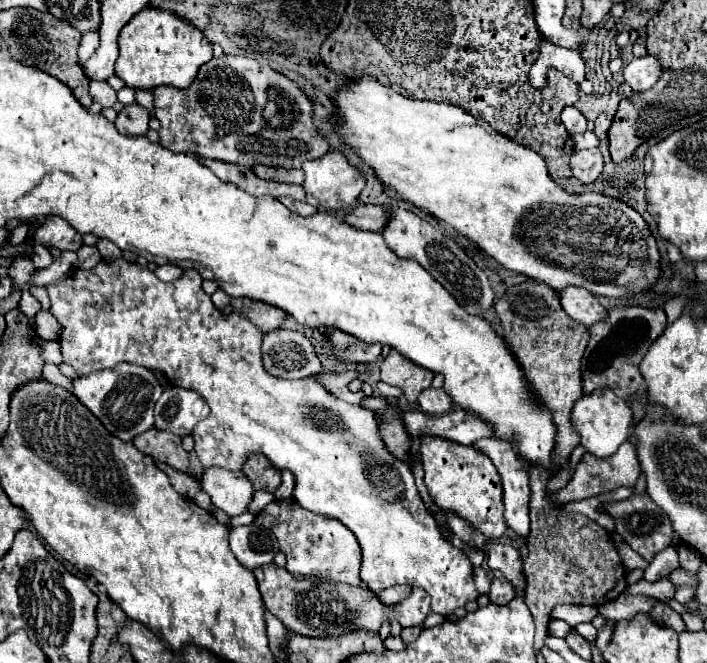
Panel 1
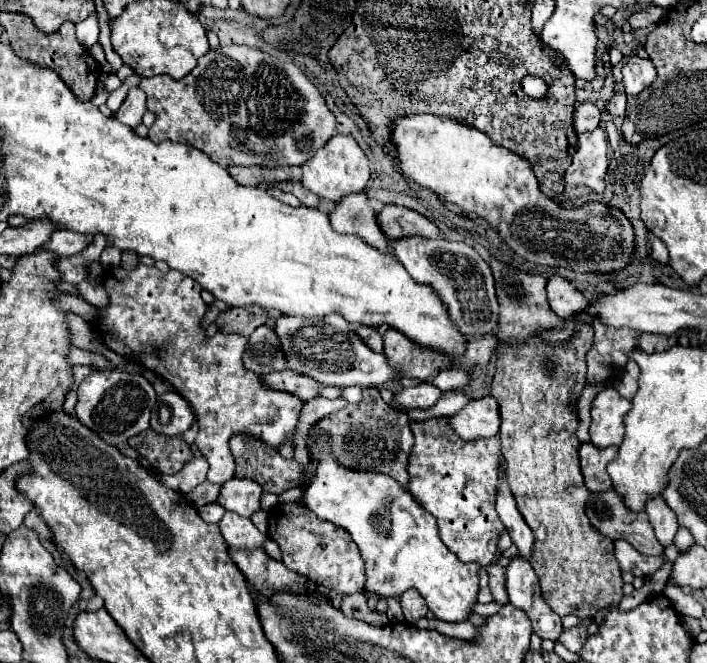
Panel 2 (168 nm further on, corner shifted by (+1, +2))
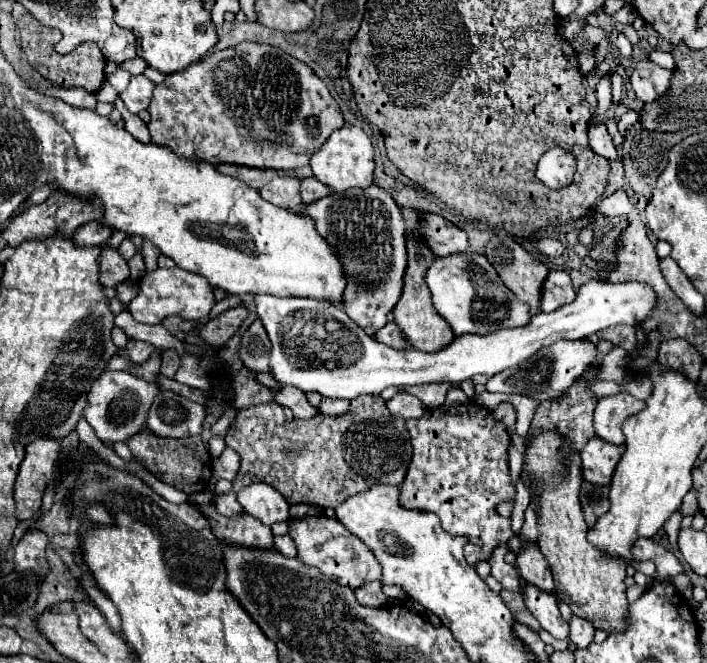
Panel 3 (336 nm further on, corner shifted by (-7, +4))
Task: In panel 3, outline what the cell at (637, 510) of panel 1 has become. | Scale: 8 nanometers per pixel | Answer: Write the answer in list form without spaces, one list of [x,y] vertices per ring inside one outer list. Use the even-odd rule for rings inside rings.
[[[585,481],[581,485],[581,505],[583,505],[587,525],[595,527],[597,519],[601,515],[605,515],[609,511],[609,507],[611,507],[609,489],[605,485],[591,485],[591,483]]]

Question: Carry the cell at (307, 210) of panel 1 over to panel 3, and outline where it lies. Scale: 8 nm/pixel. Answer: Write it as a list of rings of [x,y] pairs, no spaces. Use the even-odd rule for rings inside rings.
[[[279,175],[271,183],[267,183],[261,191],[261,197],[277,207],[285,207],[291,211],[301,209],[301,193],[299,193],[299,179],[293,175]]]

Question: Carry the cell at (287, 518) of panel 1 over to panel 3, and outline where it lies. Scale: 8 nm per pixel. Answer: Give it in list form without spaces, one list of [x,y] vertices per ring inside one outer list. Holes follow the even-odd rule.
[[[307,515],[299,519],[289,519],[289,537],[297,545],[297,559],[305,565],[317,567],[327,579],[351,587],[353,591],[365,583],[381,579],[381,565],[369,547],[357,537],[351,535],[337,519],[325,515]]]

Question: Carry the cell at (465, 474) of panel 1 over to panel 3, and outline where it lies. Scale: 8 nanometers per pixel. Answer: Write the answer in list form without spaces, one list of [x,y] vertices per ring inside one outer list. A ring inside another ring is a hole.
[[[465,403],[455,407],[441,405],[435,409],[427,409],[423,417],[407,421],[407,429],[411,433],[413,459],[407,471],[407,479],[401,483],[399,501],[407,509],[433,511],[435,515],[439,515],[441,525],[447,533],[467,537],[469,547],[465,547],[465,559],[469,565],[475,565],[477,561],[487,561],[499,543],[507,543],[513,537],[511,521],[503,519],[497,513],[497,505],[501,501],[511,501],[515,497],[515,487],[511,485],[507,465],[507,447],[511,441],[507,427],[503,427],[503,423],[495,423],[489,409]]]

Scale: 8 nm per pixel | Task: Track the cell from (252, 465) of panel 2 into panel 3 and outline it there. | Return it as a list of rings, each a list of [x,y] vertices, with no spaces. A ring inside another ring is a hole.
[[[359,395],[357,399],[351,401],[351,409],[347,413],[337,417],[317,415],[315,419],[307,419],[307,421],[301,421],[301,419],[287,421],[281,405],[275,401],[247,407],[247,409],[241,409],[241,413],[237,415],[225,443],[241,455],[241,469],[233,481],[233,491],[239,491],[243,485],[251,485],[257,479],[263,479],[265,483],[275,487],[291,505],[307,503],[307,505],[319,505],[319,507],[337,507],[343,499],[347,499],[347,495],[365,491],[373,483],[401,485],[413,457],[411,437],[405,427],[405,421],[391,415],[385,407],[385,401],[379,395]],[[259,447],[269,447],[273,449],[273,453],[279,451],[279,455],[273,457],[275,463],[281,465],[277,475],[273,475],[273,469],[253,467],[253,461],[261,459]]]

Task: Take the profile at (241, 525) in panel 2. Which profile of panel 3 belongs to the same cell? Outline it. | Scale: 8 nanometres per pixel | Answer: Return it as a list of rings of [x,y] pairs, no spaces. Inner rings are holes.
[[[227,493],[227,495],[221,495],[217,499],[217,511],[225,517],[237,517],[237,515],[243,515],[243,509],[239,507],[237,499],[235,499],[235,493]]]

